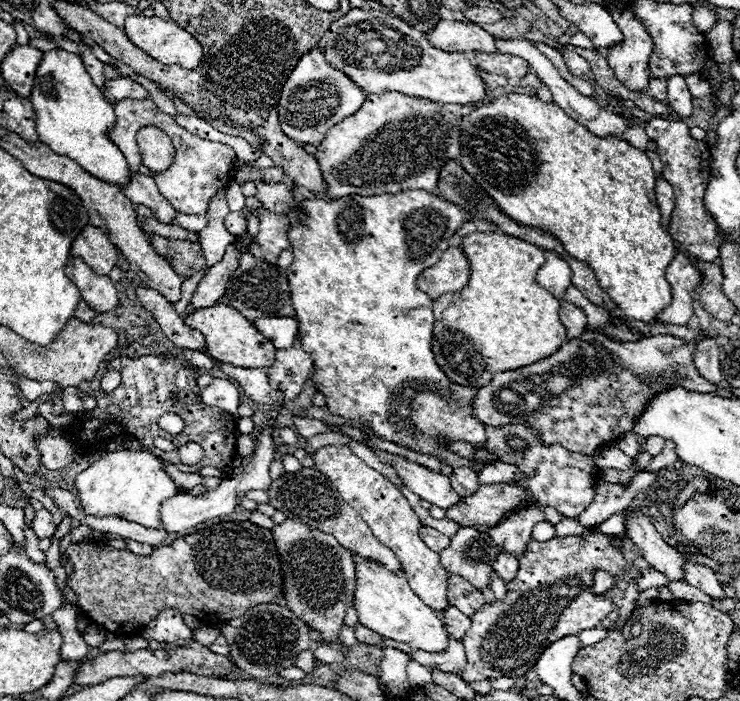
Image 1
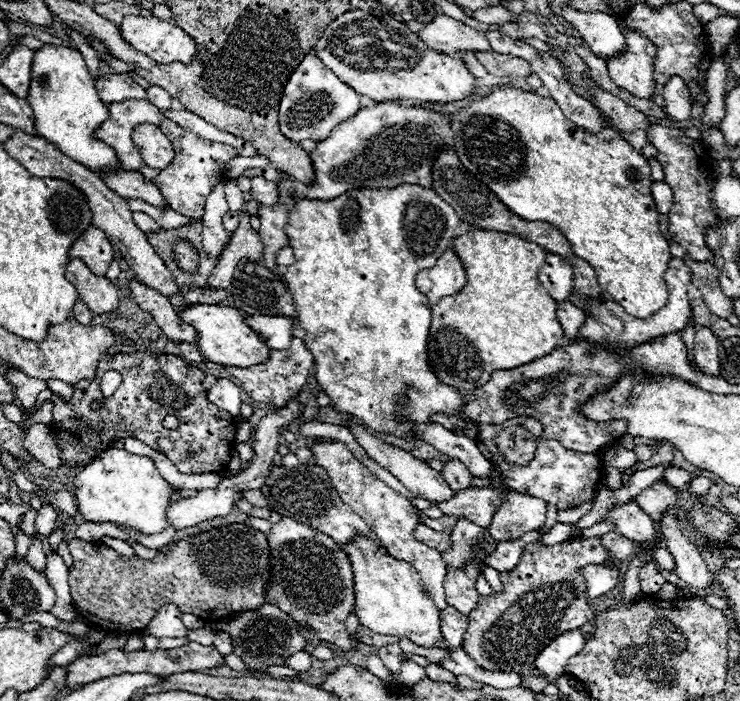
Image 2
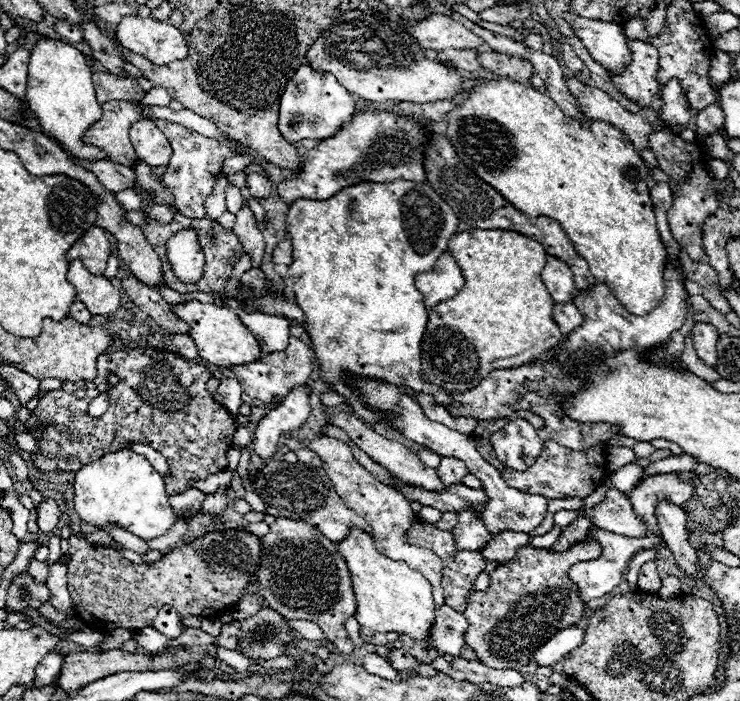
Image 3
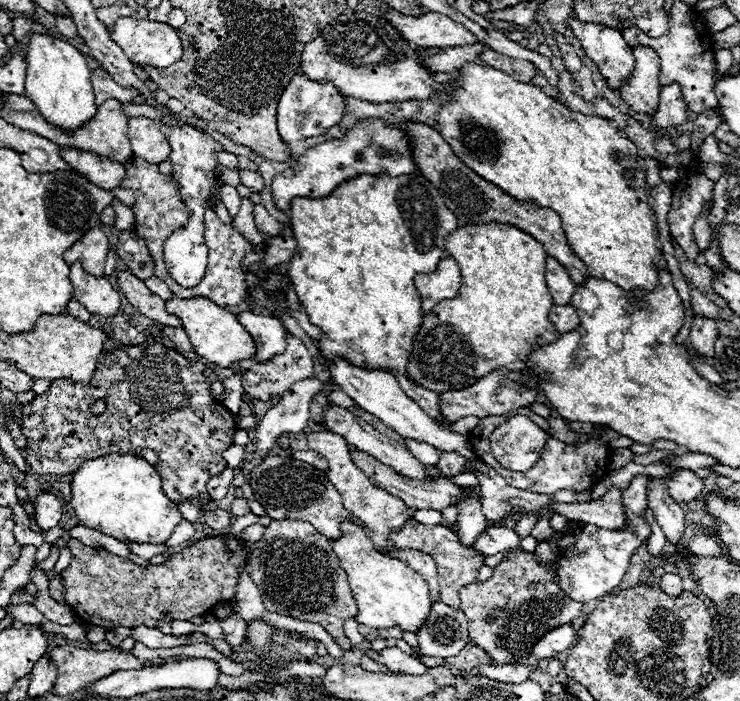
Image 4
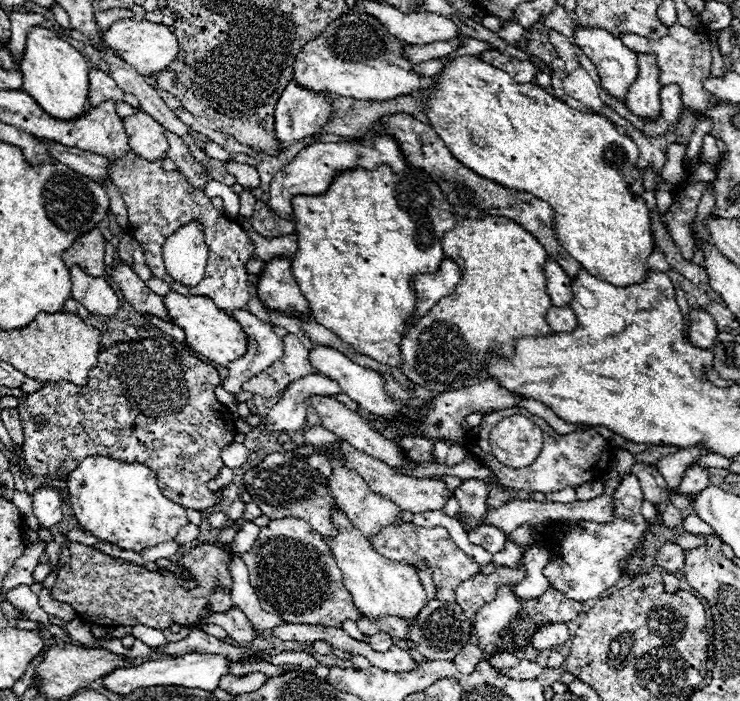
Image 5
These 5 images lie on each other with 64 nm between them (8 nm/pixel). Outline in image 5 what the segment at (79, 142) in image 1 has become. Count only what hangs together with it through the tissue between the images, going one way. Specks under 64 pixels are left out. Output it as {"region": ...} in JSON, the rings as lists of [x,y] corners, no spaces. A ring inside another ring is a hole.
{"region":[[[34,26],[28,32],[28,42],[24,56],[20,60],[24,76],[24,92],[36,100],[36,104],[54,120],[74,120],[90,110],[88,106],[88,62],[72,48],[66,40],[58,38],[54,32]]]}

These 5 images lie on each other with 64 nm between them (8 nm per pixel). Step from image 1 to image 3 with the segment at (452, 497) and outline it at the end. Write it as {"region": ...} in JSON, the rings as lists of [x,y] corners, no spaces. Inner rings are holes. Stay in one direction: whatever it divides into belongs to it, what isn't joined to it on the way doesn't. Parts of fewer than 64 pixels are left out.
{"region":[[[338,412],[338,414],[334,414],[332,424],[338,426],[338,428],[342,428],[342,430],[354,440],[354,444],[356,444],[360,450],[364,450],[374,462],[378,462],[380,466],[384,466],[386,470],[390,470],[392,476],[398,478],[400,482],[404,482],[404,484],[408,484],[408,486],[420,486],[420,488],[424,488],[424,490],[428,490],[428,492],[442,492],[442,490],[446,488],[444,482],[440,482],[440,476],[436,474],[434,468],[428,468],[426,464],[422,464],[420,458],[418,458],[416,454],[412,454],[408,448],[404,448],[400,442],[386,440],[386,438],[382,438],[380,434],[376,434],[366,422],[362,422],[362,420],[356,418],[354,414]]]}

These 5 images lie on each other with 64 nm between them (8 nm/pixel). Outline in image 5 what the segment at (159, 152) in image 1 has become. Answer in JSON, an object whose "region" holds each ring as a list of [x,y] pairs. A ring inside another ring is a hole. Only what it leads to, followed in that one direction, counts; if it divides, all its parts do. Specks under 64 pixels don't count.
{"region":[[[138,112],[134,116],[124,118],[124,128],[130,140],[130,148],[144,160],[160,160],[166,158],[168,140],[164,136],[164,128],[148,114]]]}

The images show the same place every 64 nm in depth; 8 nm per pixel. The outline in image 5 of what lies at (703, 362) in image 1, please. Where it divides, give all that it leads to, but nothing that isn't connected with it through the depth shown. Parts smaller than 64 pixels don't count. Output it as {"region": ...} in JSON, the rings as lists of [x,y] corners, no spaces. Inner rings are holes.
{"region":[[[692,308],[690,314],[690,330],[688,330],[688,340],[692,344],[696,344],[698,348],[712,348],[714,346],[714,340],[716,340],[716,324],[714,324],[714,318],[704,312],[704,310],[698,310],[698,308]]]}

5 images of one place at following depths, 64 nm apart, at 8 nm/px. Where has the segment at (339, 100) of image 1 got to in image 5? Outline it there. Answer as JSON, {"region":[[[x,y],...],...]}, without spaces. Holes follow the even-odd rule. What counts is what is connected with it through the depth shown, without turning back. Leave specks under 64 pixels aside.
{"region":[[[290,82],[288,88],[284,88],[280,100],[276,102],[276,138],[282,144],[290,144],[314,136],[330,122],[330,114],[332,114],[332,100],[328,98],[328,94],[312,92],[296,82]]]}

